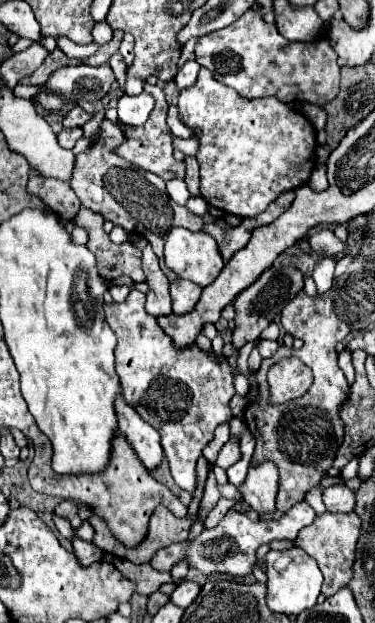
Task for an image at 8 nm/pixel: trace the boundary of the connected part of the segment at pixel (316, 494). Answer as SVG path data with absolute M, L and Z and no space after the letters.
M318 485L310 493L306 493L306 499L304 499L316 513L324 513L326 511L326 507L322 505L322 493L324 493L324 489L322 489L322 485Z

